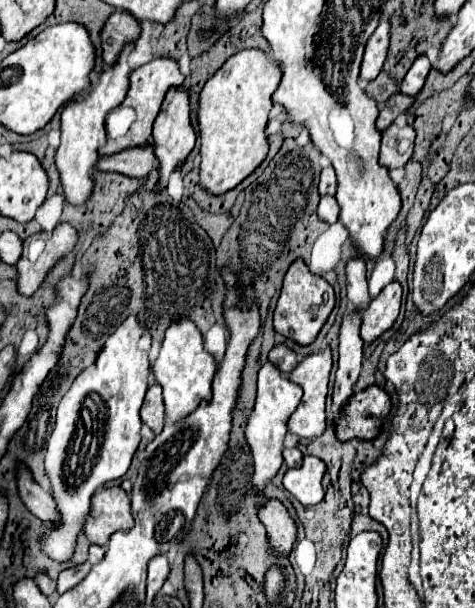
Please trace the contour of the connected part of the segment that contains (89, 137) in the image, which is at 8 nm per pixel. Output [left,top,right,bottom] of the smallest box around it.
[56,43,134,205]

